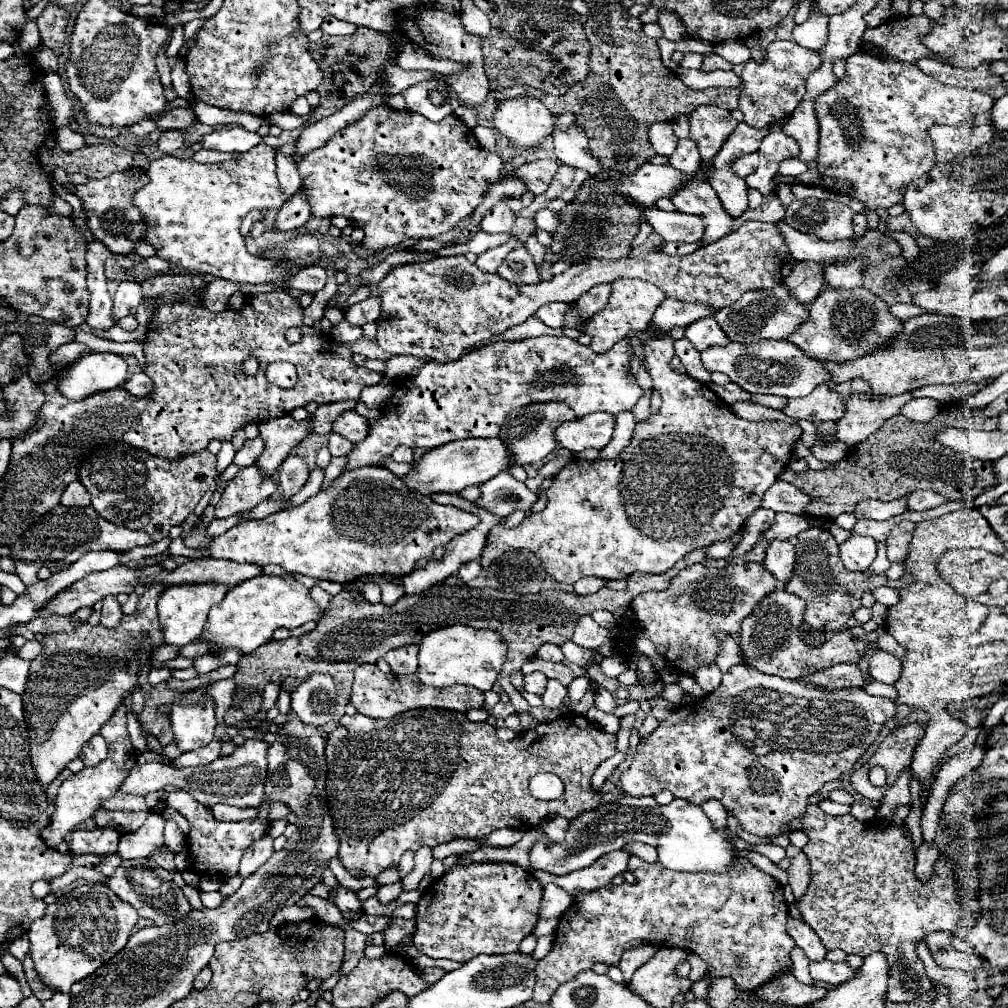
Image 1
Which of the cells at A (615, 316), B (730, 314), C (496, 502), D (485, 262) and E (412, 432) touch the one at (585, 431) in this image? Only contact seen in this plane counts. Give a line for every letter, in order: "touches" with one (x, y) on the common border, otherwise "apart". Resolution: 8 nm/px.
A: apart
B: apart
C: apart
D: apart
E: touches (598, 411)

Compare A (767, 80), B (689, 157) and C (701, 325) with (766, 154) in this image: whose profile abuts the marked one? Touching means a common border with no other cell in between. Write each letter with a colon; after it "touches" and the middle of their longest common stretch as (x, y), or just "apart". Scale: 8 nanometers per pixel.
A: touches (778, 118)
B: apart
C: apart

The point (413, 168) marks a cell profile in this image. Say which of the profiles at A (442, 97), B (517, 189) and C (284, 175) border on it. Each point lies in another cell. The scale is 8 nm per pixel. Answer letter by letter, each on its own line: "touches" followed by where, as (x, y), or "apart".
A: touches (428, 118)
B: touches (488, 190)
C: touches (299, 174)

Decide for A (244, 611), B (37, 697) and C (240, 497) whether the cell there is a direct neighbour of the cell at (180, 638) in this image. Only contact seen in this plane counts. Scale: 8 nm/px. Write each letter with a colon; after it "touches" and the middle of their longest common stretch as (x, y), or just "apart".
A: touches (209, 611)
B: touches (158, 616)
C: apart

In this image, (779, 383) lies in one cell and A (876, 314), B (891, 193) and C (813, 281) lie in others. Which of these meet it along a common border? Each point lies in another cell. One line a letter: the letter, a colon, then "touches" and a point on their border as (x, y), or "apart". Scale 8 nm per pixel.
A: touches (804, 351)
B: apart
C: apart

